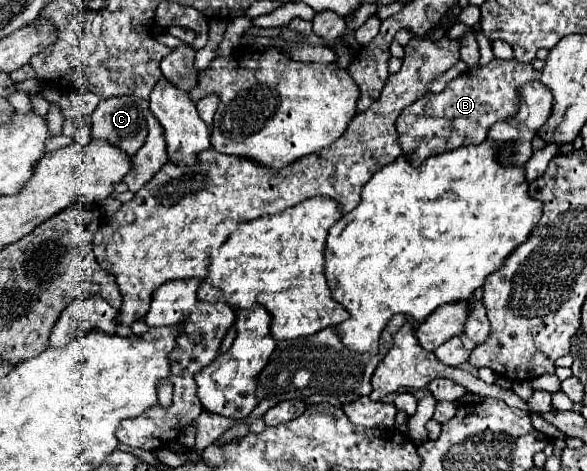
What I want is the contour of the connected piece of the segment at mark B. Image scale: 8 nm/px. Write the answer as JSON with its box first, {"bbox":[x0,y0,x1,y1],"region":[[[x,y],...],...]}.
{"bbox":[396,59,540,167],"region":[[[492,59],[486,67],[468,69],[450,81],[442,93],[428,93],[424,99],[414,101],[400,113],[396,131],[402,153],[410,163],[414,163],[414,167],[418,167],[430,155],[482,143],[494,123],[518,113],[520,89],[538,79],[540,71],[536,71],[530,63],[518,63],[514,59]]]}

